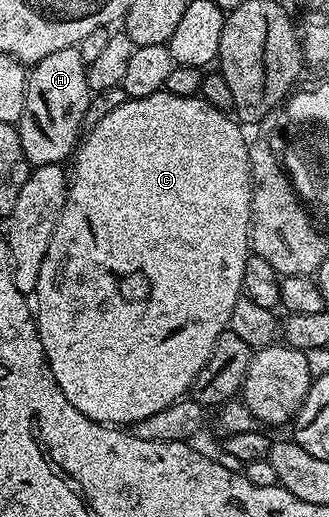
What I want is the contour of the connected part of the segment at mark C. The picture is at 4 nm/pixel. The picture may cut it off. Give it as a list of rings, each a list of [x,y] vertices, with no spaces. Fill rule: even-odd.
[[[163,91],[153,93],[147,97],[131,97],[124,103],[120,103],[120,107],[116,107],[116,111],[108,111],[108,115],[104,115],[104,119],[100,119],[100,123],[96,123],[96,127],[92,127],[81,138],[76,149],[76,156],[73,158],[73,161],[75,160],[74,173],[72,169],[72,180],[69,182],[66,191],[66,202],[60,211],[56,231],[52,231],[52,239],[48,243],[44,263],[40,263],[40,279],[36,279],[33,296],[38,297],[38,305],[36,301],[36,320],[46,362],[50,364],[52,375],[56,379],[60,391],[64,391],[68,403],[72,403],[72,407],[76,407],[76,411],[80,411],[88,419],[109,423],[115,427],[130,427],[133,426],[135,421],[148,419],[148,415],[154,415],[156,411],[161,411],[162,408],[168,407],[172,402],[183,400],[191,392],[196,375],[200,375],[204,363],[208,363],[208,355],[212,355],[212,347],[216,347],[216,339],[220,339],[220,335],[227,332],[232,319],[232,307],[236,307],[236,299],[244,296],[242,291],[244,263],[248,263],[248,259],[252,256],[252,246],[250,244],[250,146],[248,137],[242,134],[241,128],[243,129],[243,126],[227,110],[217,109],[200,95],[185,97],[184,95],[172,95]]]

